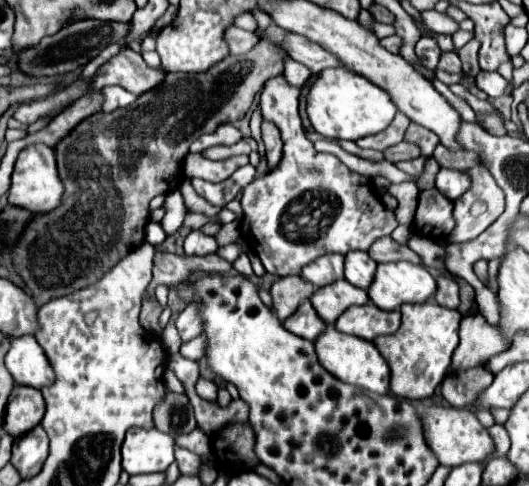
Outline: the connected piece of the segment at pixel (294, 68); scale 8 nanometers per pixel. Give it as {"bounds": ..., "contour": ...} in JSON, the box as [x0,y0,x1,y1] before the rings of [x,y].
{"bounds":[284,58,310,88],"contour":[[[284,58],[284,78],[288,80],[288,84],[296,86],[296,88],[302,88],[302,84],[308,80],[310,76],[310,70],[306,66],[300,66],[296,60],[292,58]]]}

